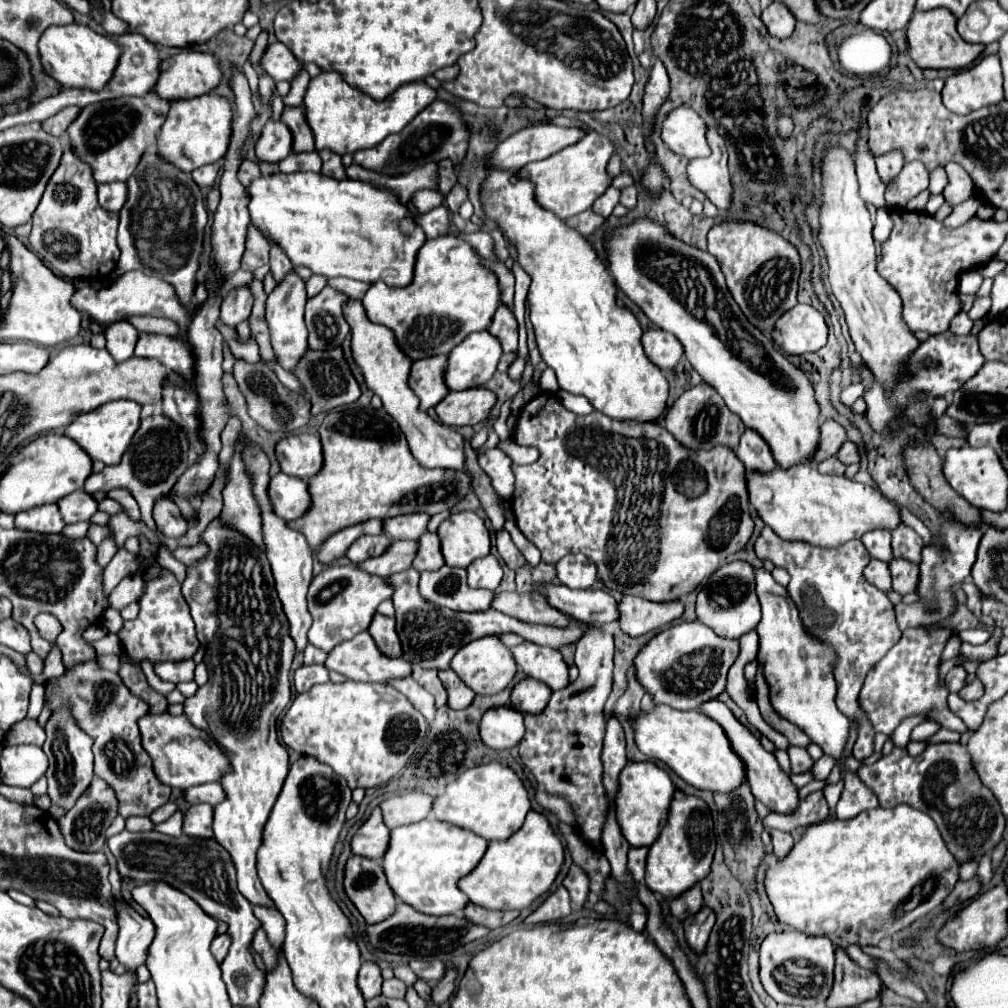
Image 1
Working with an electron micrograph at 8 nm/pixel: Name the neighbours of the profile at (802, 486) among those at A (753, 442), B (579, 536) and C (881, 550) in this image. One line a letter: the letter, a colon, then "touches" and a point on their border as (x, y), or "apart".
A: touches (761, 472)
B: touches (747, 491)
C: touches (875, 530)

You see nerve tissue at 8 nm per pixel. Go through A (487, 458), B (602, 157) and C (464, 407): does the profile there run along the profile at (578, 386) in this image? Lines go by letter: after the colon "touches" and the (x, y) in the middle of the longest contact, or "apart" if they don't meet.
A: apart
B: touches (535, 198)
C: apart

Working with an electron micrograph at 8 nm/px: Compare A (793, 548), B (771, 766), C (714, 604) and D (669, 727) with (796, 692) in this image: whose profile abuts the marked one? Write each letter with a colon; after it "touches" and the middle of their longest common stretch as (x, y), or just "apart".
A: touches (822, 640)
B: apart
C: touches (757, 599)
D: apart

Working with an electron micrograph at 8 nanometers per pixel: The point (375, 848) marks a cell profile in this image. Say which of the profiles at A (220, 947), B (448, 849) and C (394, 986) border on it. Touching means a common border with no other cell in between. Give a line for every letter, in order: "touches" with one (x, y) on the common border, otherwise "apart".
A: apart
B: touches (386, 845)
C: apart

